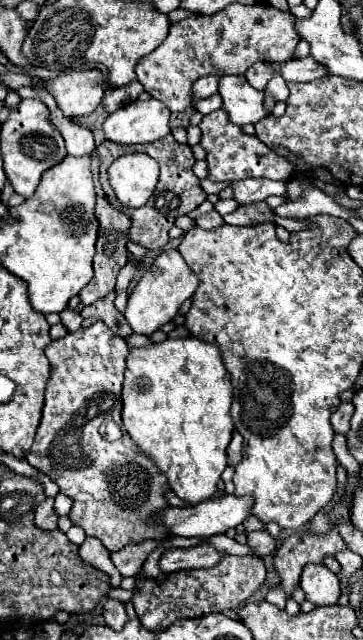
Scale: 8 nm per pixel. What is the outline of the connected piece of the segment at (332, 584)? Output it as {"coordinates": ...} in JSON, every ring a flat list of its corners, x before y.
{"coordinates":[[304,567,300,587,314,607,332,607,340,599,340,579,326,567]]}

